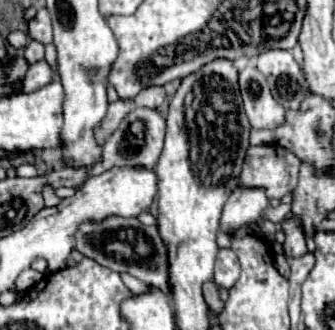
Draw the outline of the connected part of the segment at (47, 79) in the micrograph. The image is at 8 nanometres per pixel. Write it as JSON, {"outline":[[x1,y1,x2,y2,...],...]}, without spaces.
{"outline":[[37,61,31,65,31,69,27,71,25,75,25,83,23,83,23,93,29,93,29,91,37,91,45,85,49,85,51,81,55,79,55,73,53,69,45,63,45,61]]}

